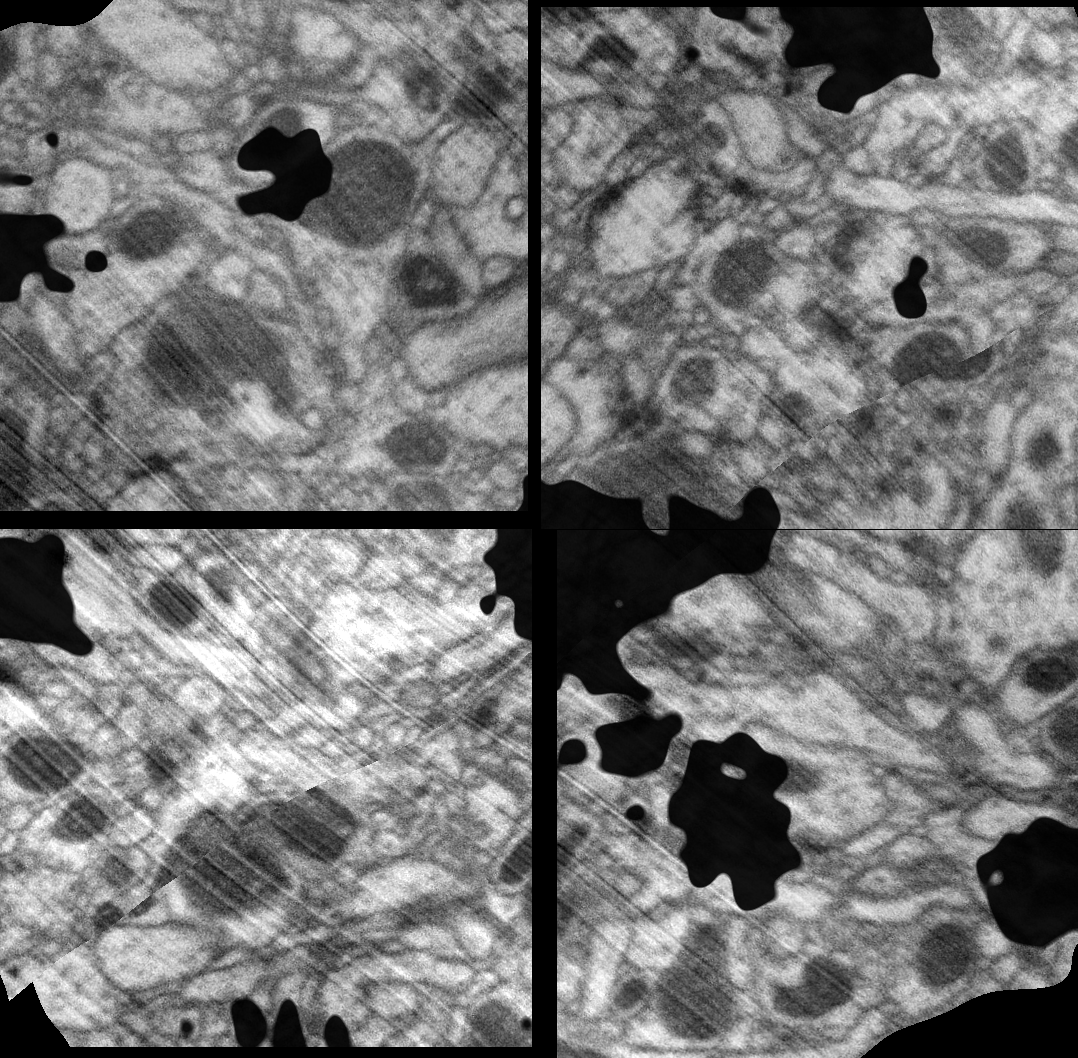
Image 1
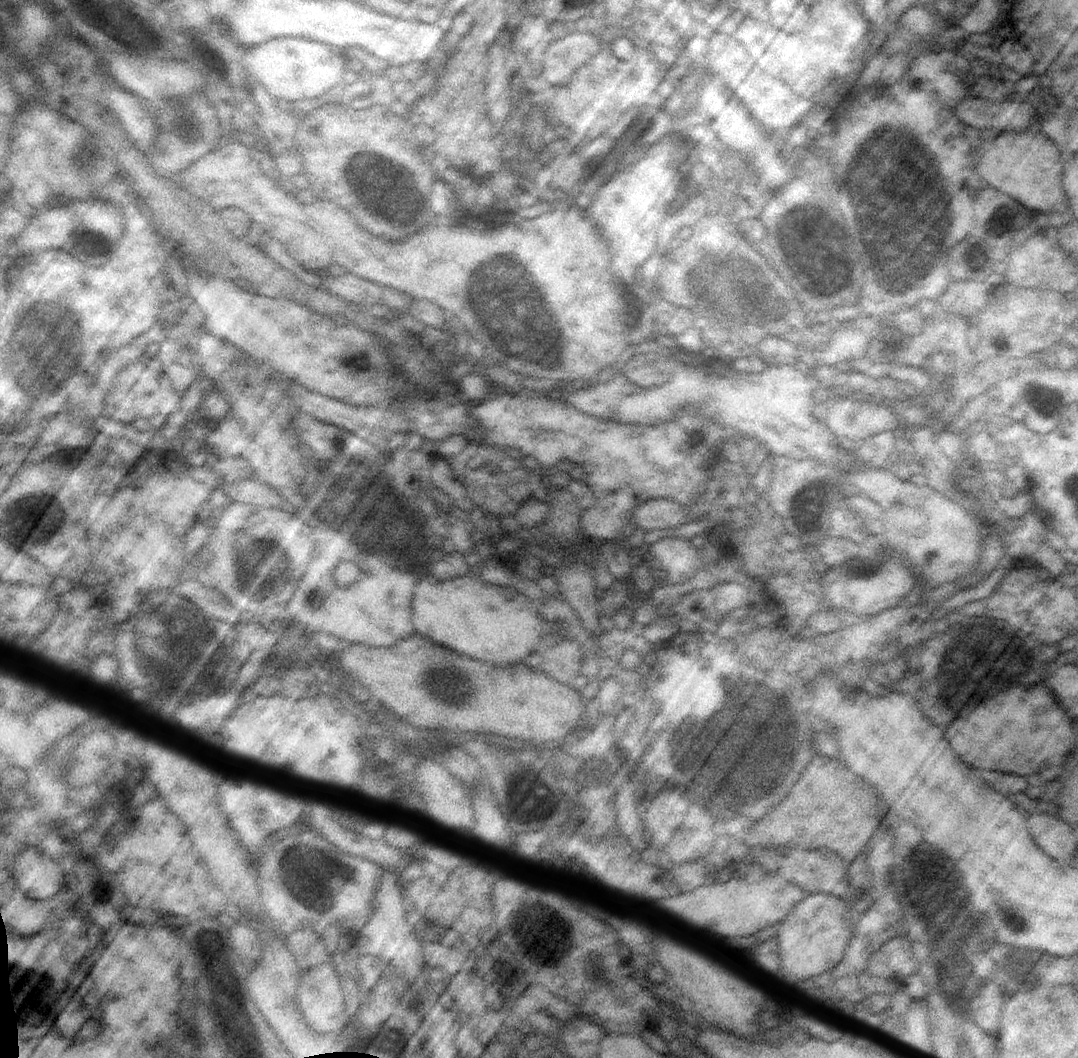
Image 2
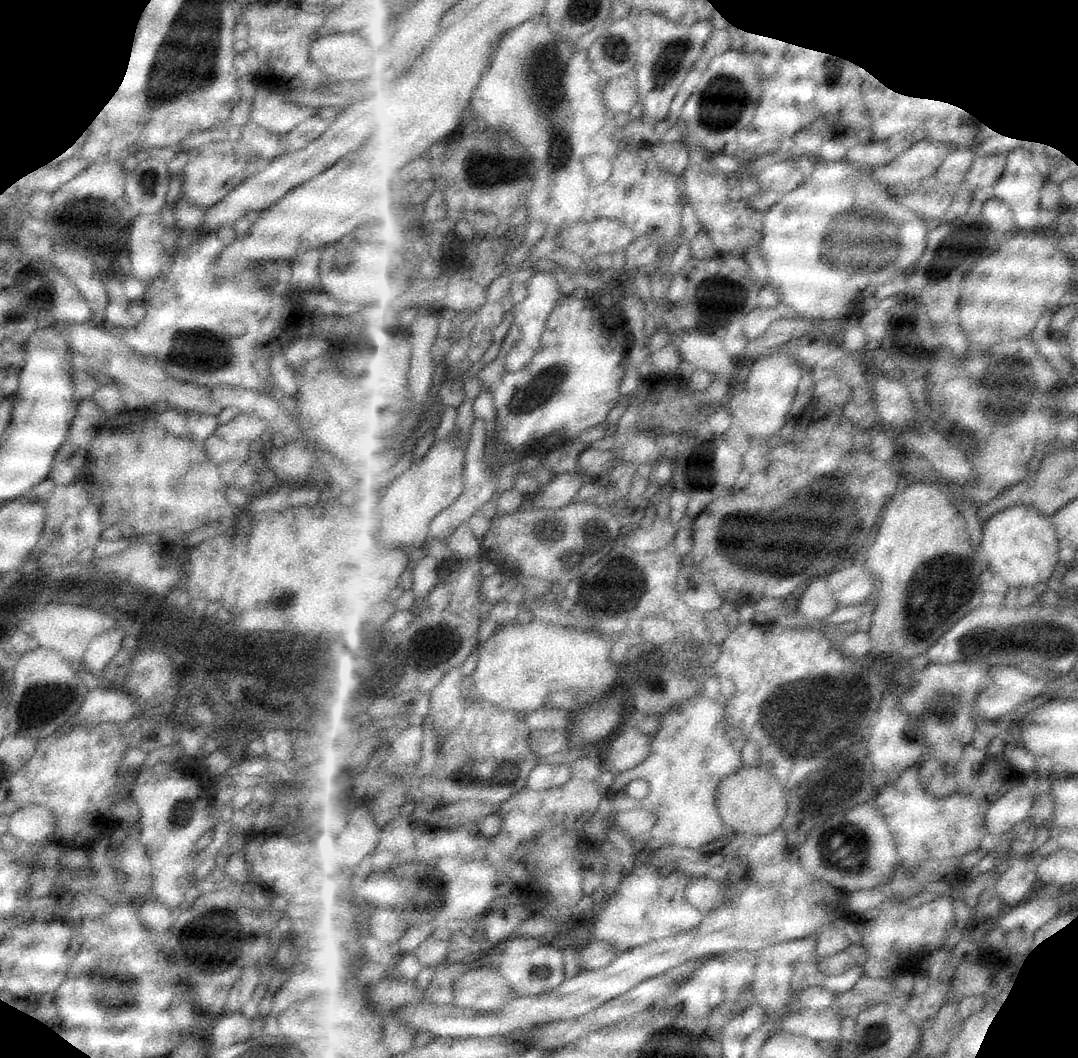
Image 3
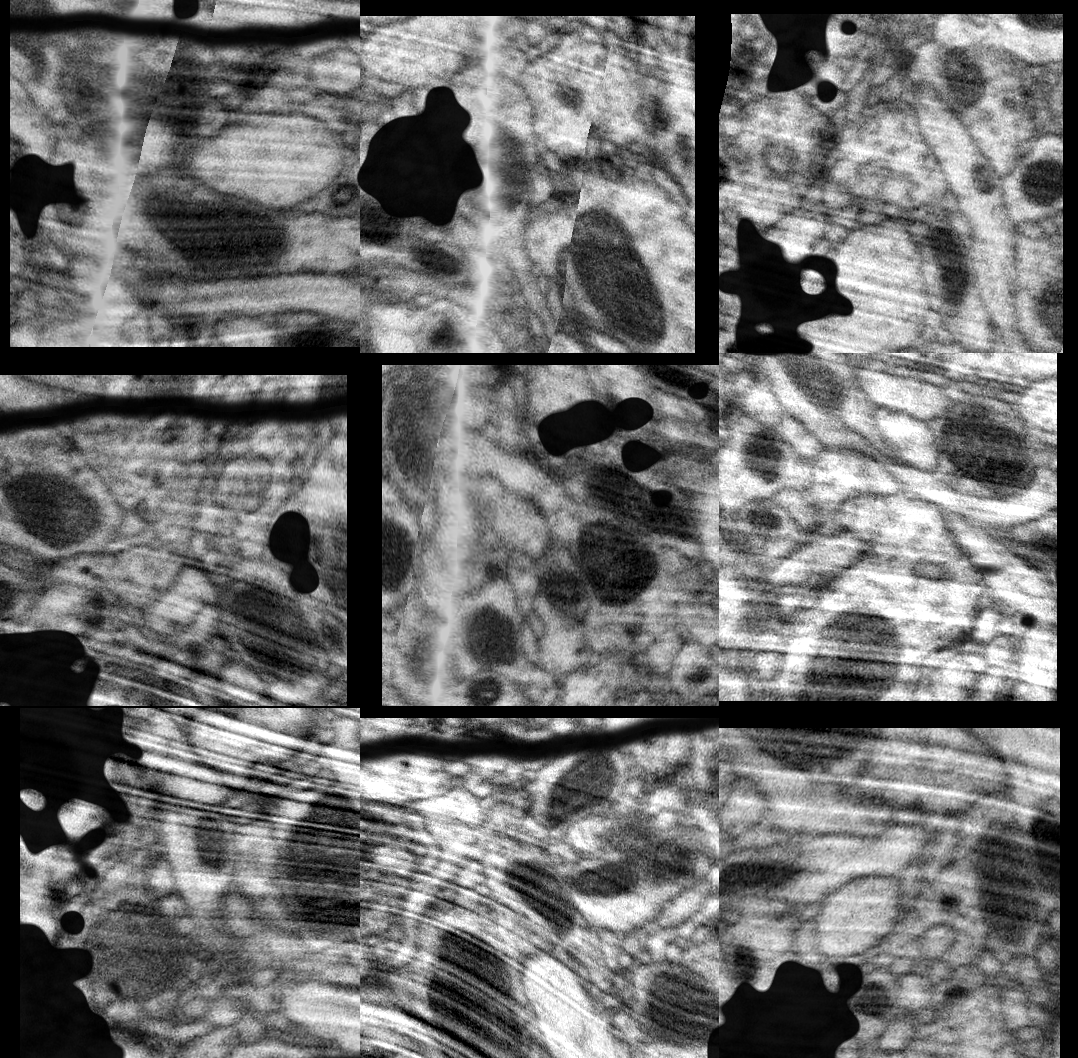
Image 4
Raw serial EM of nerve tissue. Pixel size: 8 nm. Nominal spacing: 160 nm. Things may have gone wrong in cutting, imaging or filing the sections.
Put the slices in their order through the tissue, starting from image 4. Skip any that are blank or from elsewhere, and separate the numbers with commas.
4, 2, 1, 3

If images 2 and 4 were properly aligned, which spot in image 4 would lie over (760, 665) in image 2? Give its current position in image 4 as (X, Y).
(502, 943)

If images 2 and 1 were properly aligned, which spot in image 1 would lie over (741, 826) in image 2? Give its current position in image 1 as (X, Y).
(187, 273)

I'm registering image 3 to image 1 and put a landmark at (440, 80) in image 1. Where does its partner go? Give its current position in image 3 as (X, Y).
(813, 855)

